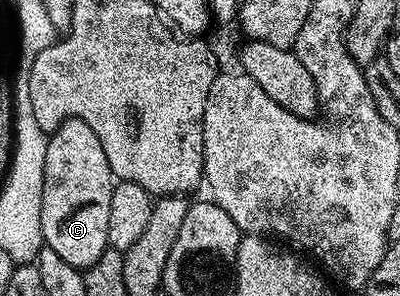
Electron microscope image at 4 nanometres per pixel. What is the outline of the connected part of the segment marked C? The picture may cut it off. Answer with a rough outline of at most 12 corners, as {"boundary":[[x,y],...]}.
{"boundary":[[48,134],[41,239],[87,270],[109,248],[115,178],[99,135]]}

